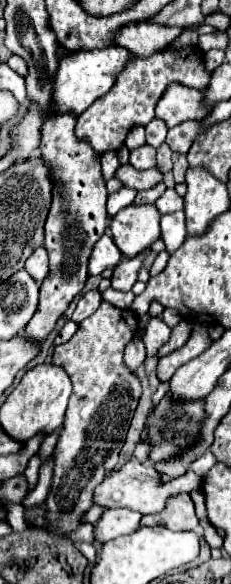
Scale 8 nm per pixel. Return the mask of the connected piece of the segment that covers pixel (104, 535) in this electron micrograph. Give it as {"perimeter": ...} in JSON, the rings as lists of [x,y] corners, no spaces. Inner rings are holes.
{"perimeter":[[[107,509],[93,525],[93,539],[95,543],[105,543],[119,535],[133,533],[133,529],[139,527],[139,519],[141,513],[131,509]]]}

